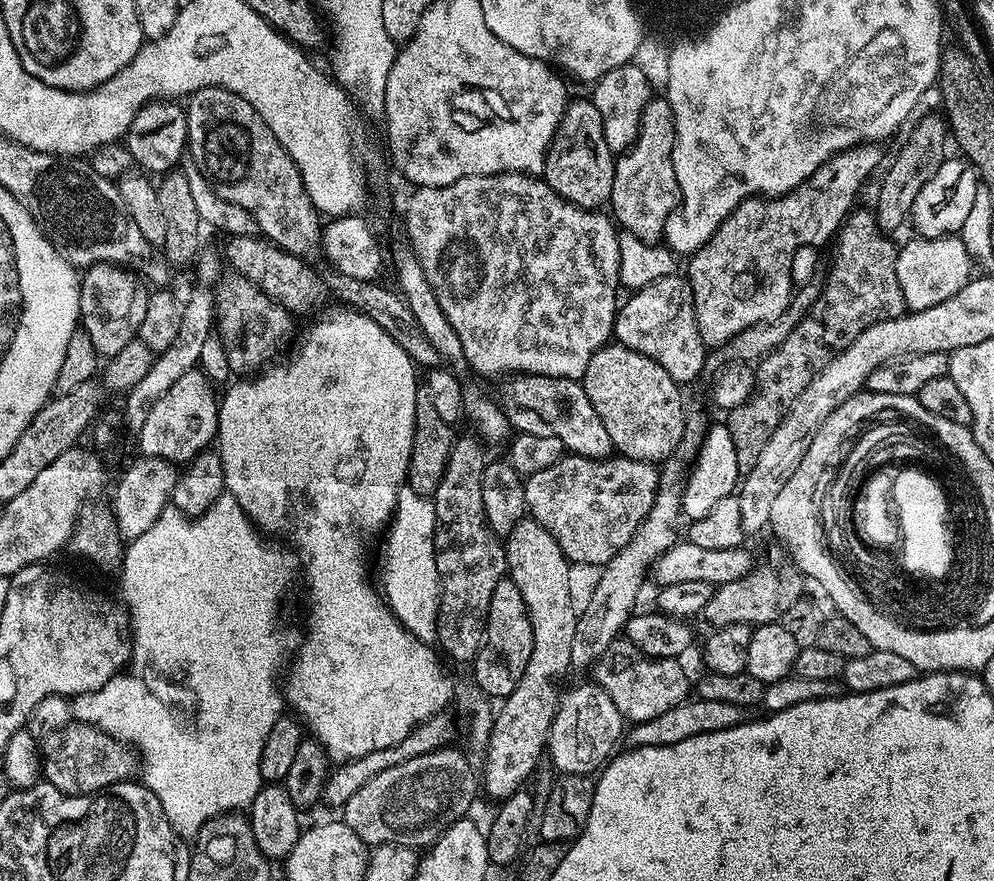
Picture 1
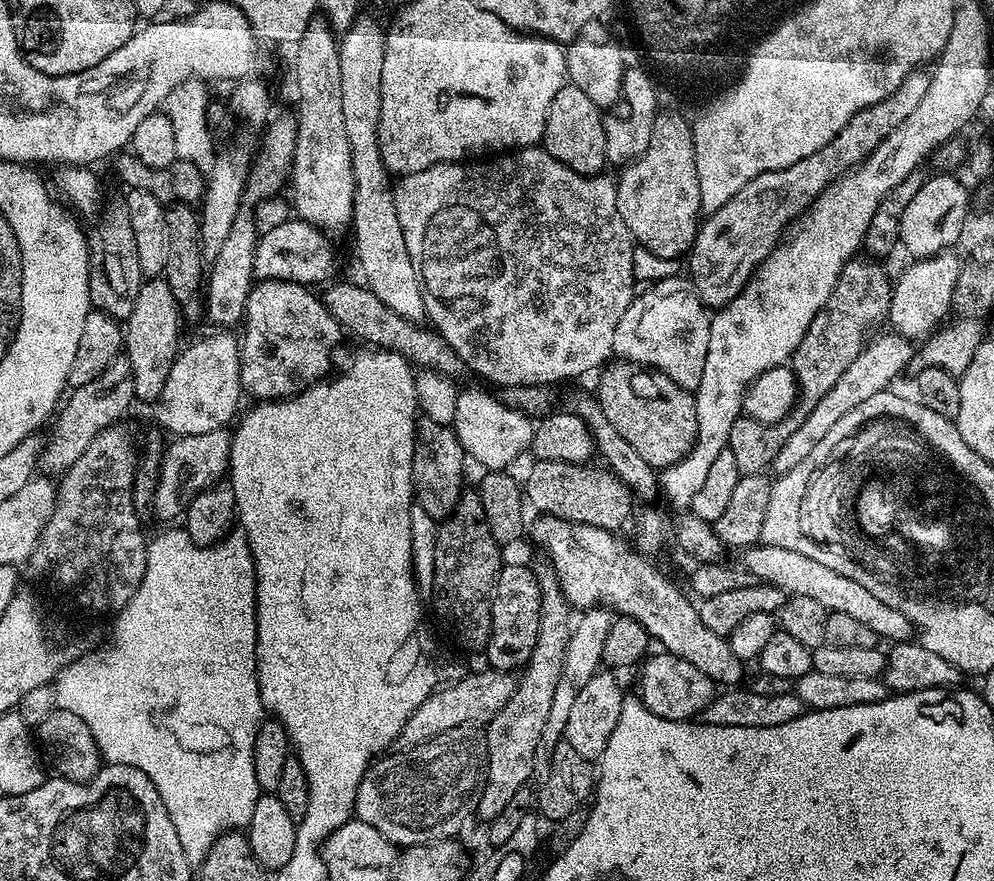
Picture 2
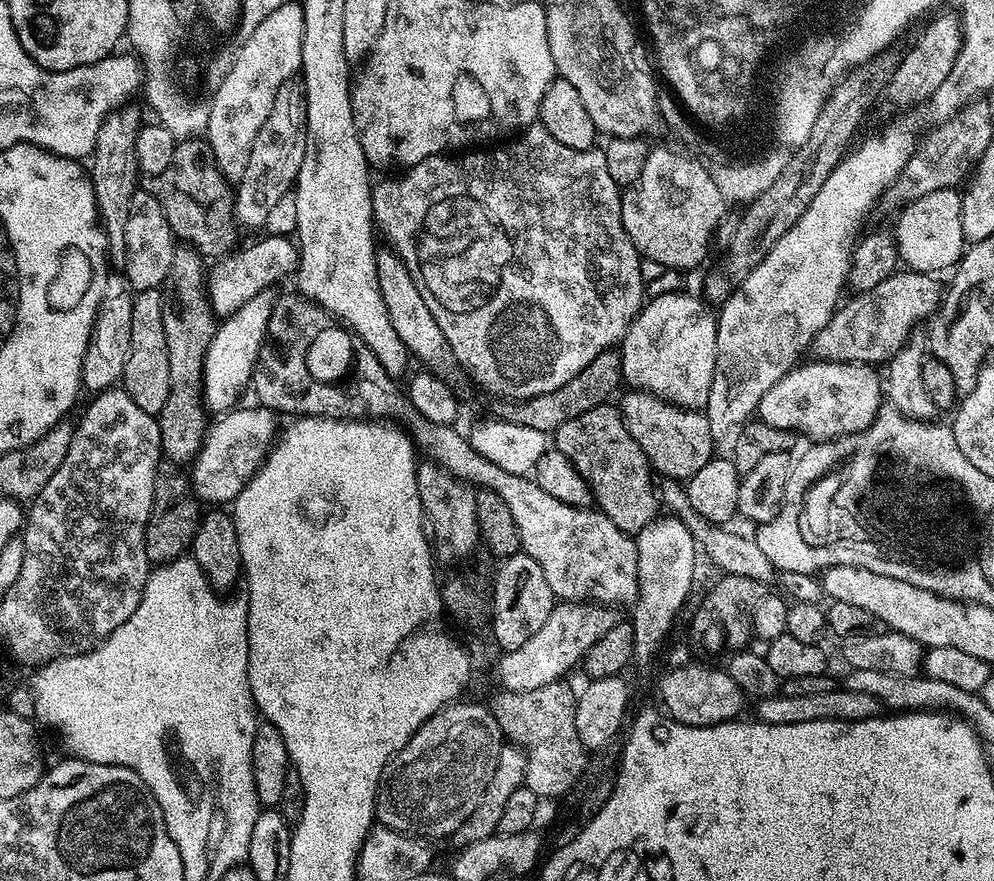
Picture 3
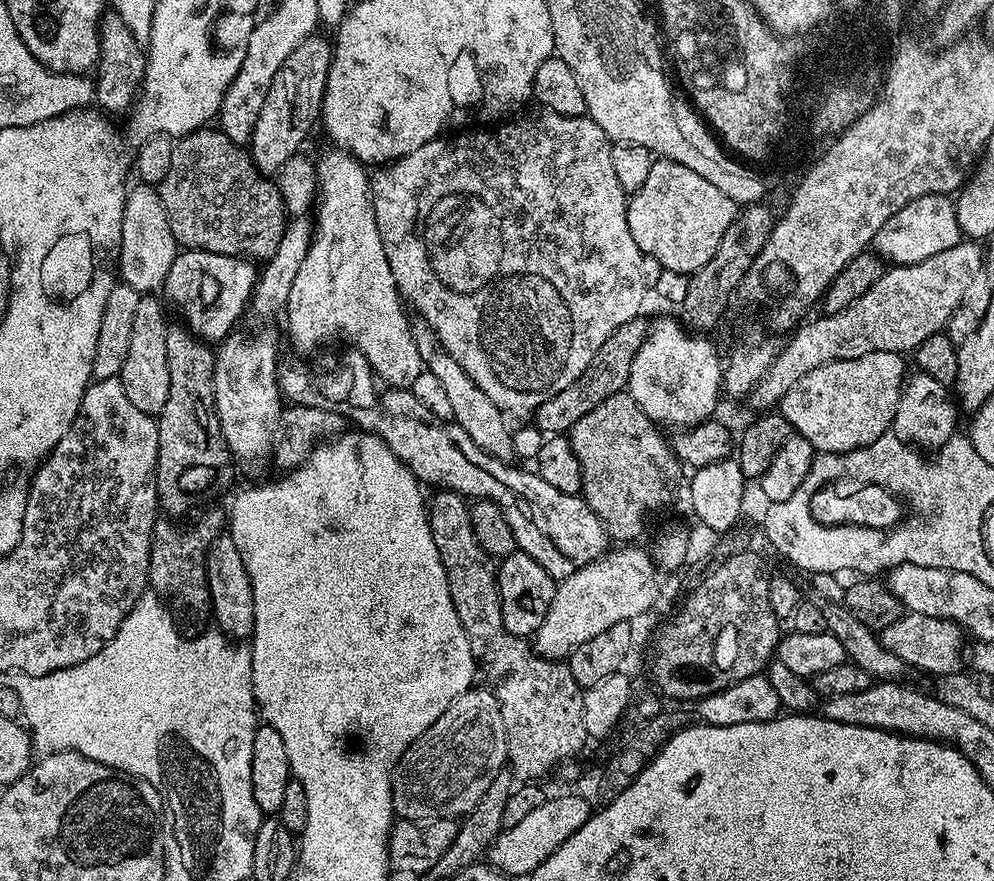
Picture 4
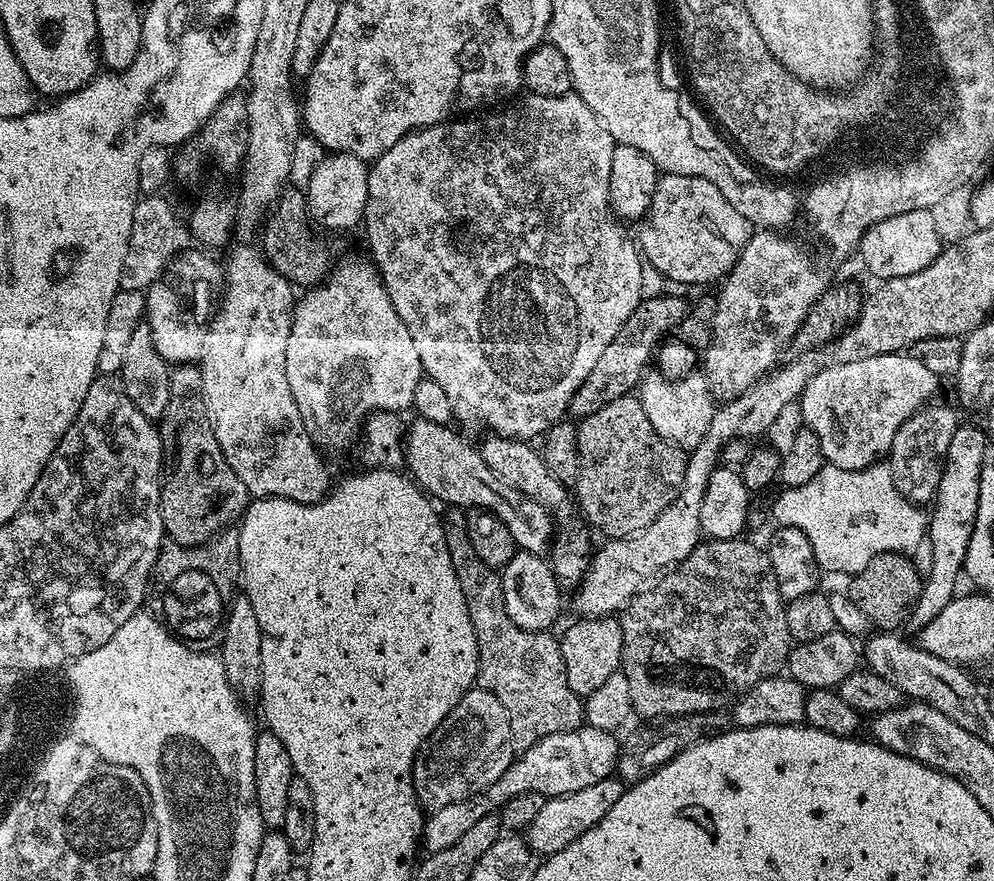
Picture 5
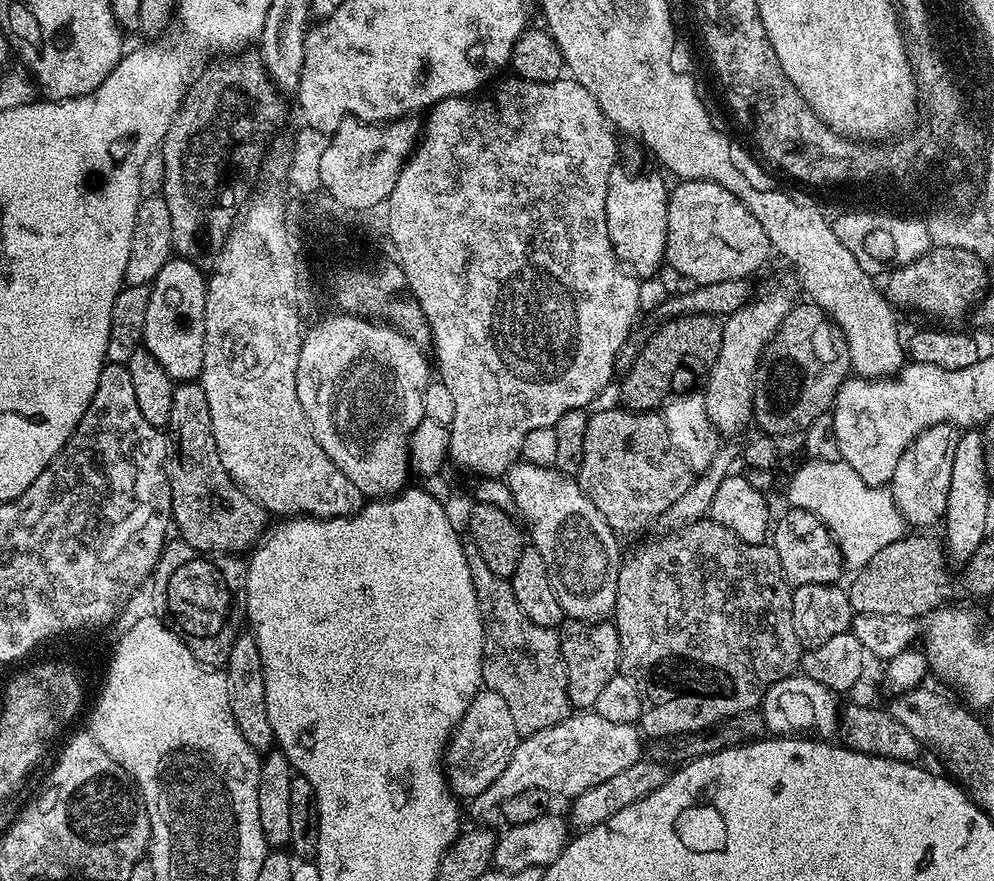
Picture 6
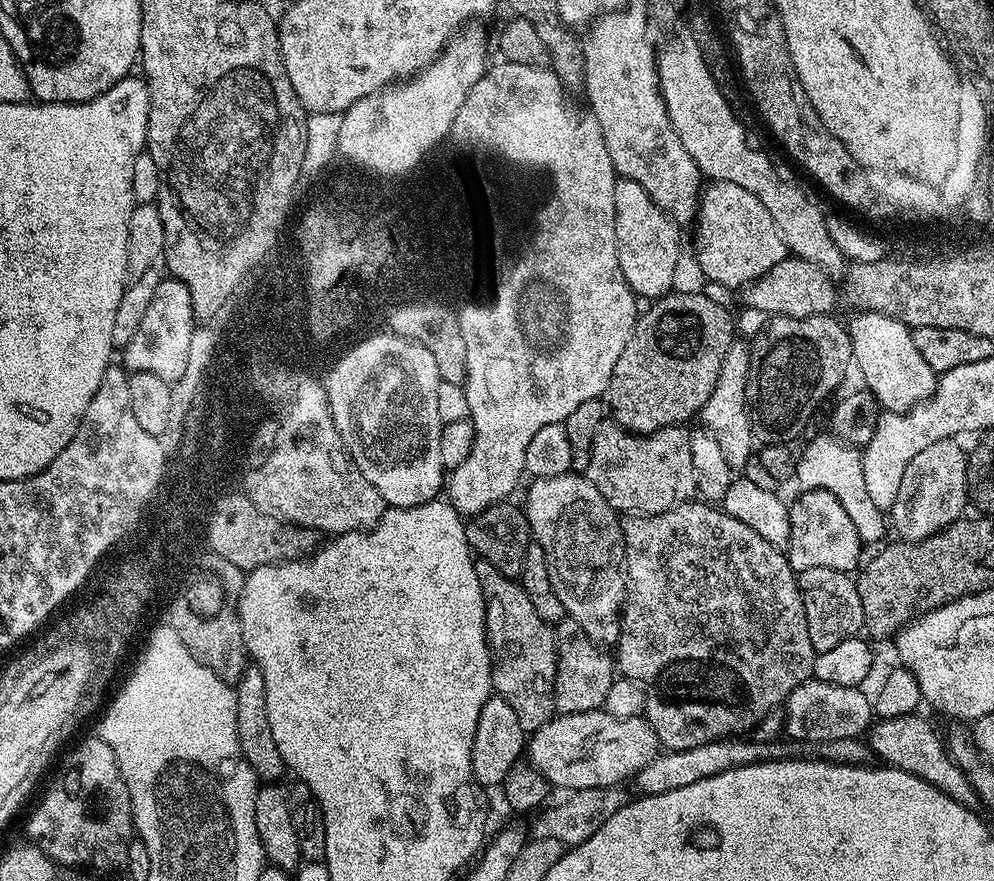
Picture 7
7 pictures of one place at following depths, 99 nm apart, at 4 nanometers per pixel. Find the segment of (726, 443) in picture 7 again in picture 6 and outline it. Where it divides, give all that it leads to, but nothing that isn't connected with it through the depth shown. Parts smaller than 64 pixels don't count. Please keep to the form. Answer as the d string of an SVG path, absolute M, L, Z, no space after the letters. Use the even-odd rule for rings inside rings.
M768 280L760 288L760 293L753 295L747 304L734 310L723 321L722 346L718 346L718 358L707 369L708 385L702 388L706 402L706 414L714 422L721 437L728 438L753 423L752 403L756 385L756 367L768 341L772 340L778 326L790 314L797 303L798 288L795 283L787 284L784 280Z

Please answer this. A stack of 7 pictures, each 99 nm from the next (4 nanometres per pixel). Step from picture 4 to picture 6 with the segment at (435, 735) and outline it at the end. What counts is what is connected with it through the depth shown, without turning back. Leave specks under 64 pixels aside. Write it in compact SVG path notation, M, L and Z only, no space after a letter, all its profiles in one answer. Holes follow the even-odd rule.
M487 690L477 692L466 714L456 723L446 749L446 779L453 797L471 798L482 794L482 790L506 770L506 762L510 762L521 739L506 701Z

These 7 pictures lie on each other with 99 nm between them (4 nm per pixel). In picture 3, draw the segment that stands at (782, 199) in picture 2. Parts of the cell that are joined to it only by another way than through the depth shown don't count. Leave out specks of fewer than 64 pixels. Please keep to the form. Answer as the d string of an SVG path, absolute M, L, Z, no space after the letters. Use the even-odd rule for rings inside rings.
M943 12L935 17L937 20L933 24L925 26L924 33L913 42L912 49L901 58L900 65L897 63L893 67L886 89L886 100L890 103L897 104L900 108L912 108L923 100L924 103L931 101L934 90L938 90L938 86L946 82L946 74L954 70L954 58L958 56L958 50L964 41L964 33L956 12Z

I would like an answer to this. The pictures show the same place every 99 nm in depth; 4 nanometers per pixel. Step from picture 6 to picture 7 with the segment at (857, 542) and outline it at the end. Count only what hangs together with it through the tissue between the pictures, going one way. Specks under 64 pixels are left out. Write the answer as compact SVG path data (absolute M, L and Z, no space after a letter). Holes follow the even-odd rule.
M828 434L826 436L816 436L805 446L804 453L801 456L799 453L798 459L795 461L794 480L801 484L799 486L801 489L816 488L819 492L831 494L842 506L842 510L846 510L846 514L850 514L850 522L854 522L861 541L865 545L876 543L876 545L879 545L885 539L883 536L884 524L886 528L886 516L881 508L874 506L874 502L870 502L870 493L866 491L866 478L862 478L862 462L860 457L861 453L853 445L845 443L841 439L833 438Z

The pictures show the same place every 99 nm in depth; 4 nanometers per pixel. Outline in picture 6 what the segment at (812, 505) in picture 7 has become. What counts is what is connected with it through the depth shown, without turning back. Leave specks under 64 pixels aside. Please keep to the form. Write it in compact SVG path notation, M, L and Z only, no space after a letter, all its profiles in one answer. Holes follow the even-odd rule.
M789 507L787 511L771 529L770 547L778 554L778 562L789 585L837 583L841 579L840 572L845 571L844 559L828 527L817 516L801 508Z

